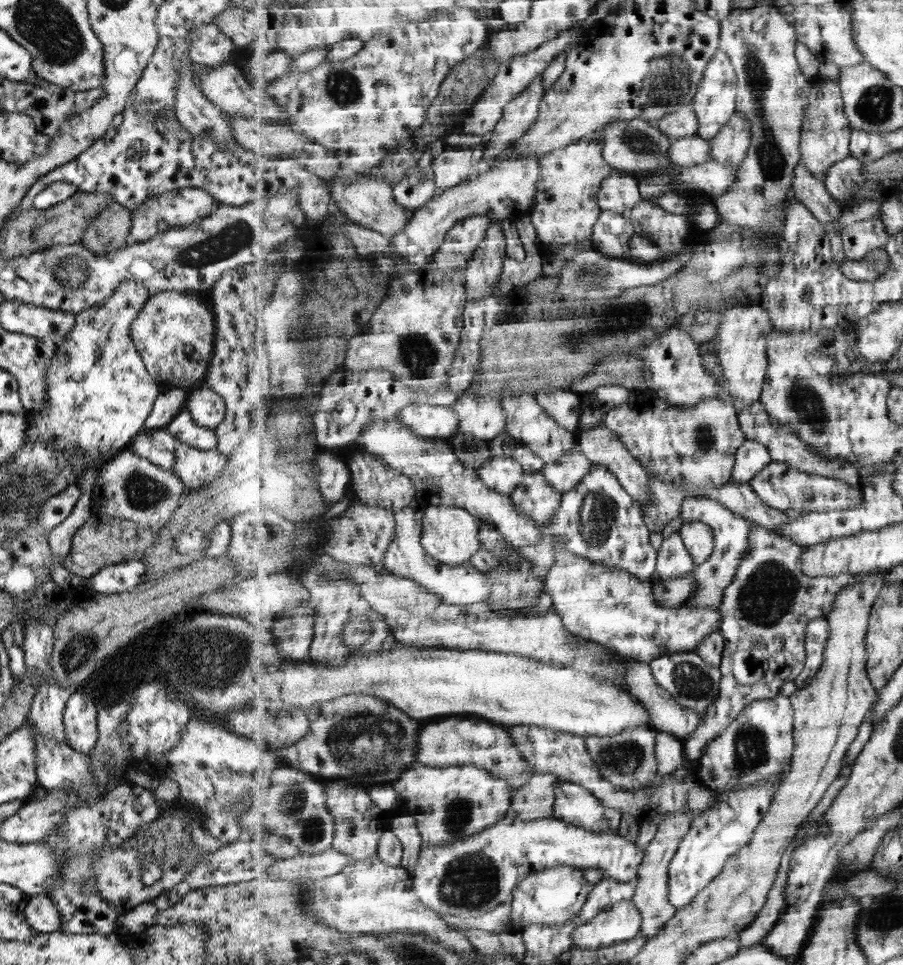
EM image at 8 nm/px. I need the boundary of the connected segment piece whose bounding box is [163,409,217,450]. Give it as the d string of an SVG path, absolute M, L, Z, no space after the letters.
M181 410L163 428L177 442L188 444L199 450L214 449L217 444L214 429L197 426L186 410Z

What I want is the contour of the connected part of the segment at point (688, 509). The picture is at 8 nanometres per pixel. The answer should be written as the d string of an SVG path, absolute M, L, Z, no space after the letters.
M687 497L682 502L680 516L683 518L683 524L690 522L709 524L714 529L715 534L714 554L707 560L707 563L695 566L693 574L697 580L697 589L695 589L694 596L683 607L719 610L727 588L735 582L735 576L739 572L739 564L743 564L743 558L749 552L750 532L757 524L746 517L739 516L738 513L731 512L730 508L717 499L707 497Z

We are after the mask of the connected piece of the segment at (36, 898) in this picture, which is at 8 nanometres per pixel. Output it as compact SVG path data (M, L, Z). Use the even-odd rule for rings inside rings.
M45 891L28 896L23 910L24 921L42 937L59 930L59 913Z

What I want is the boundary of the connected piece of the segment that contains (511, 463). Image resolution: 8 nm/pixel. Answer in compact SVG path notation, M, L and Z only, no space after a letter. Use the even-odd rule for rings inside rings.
M493 456L478 473L488 487L511 497L516 488L520 489L527 472L513 457Z

